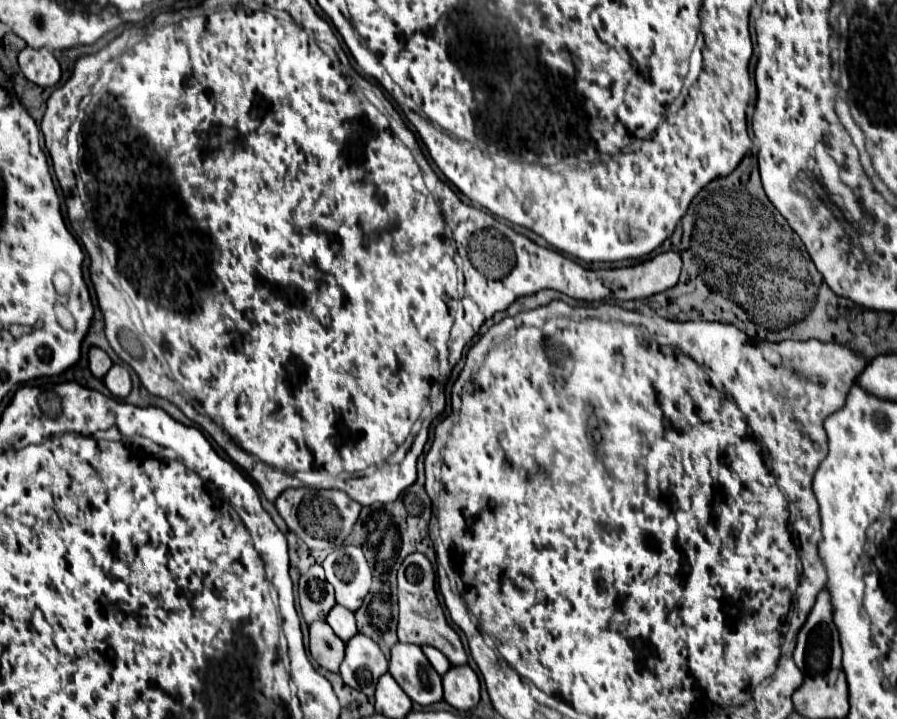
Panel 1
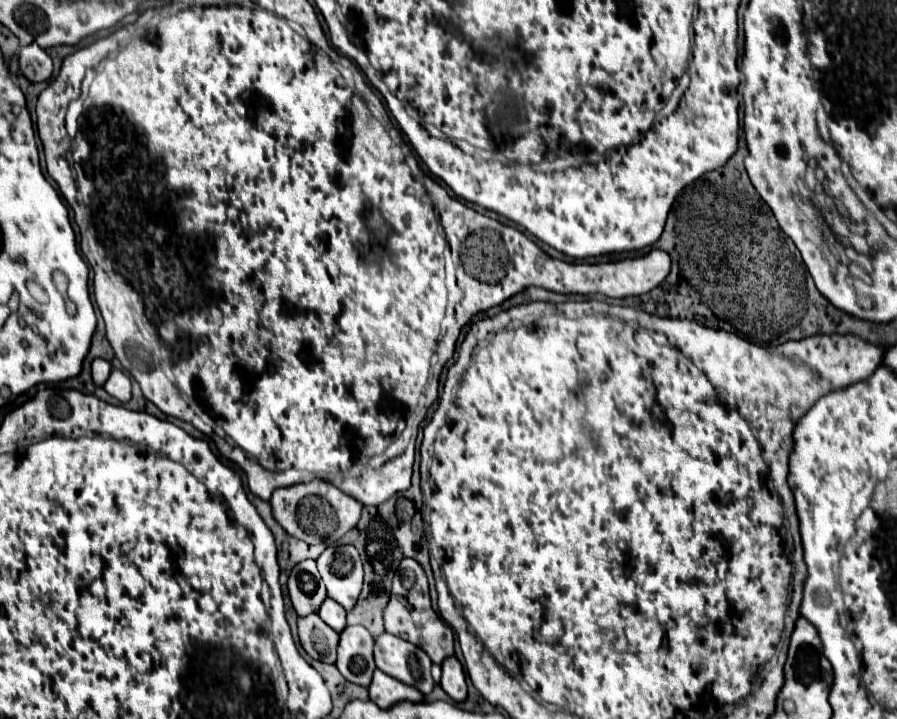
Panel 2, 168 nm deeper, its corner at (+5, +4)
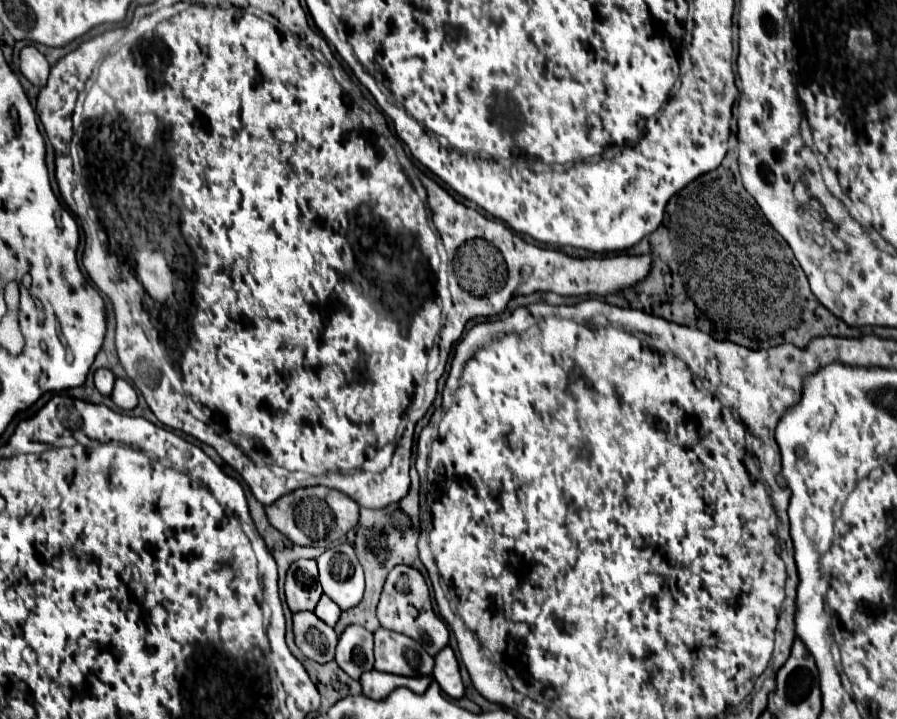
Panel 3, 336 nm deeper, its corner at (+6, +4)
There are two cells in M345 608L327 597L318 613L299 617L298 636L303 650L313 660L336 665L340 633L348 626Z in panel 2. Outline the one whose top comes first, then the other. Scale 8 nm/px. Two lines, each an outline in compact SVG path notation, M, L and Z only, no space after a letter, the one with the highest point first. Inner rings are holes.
M327 597L321 604L318 615L325 624L329 625L337 633L341 633L348 626L345 618L347 611L332 598Z
M318 613L299 617L298 636L303 650L313 660L336 665L340 633L325 624Z

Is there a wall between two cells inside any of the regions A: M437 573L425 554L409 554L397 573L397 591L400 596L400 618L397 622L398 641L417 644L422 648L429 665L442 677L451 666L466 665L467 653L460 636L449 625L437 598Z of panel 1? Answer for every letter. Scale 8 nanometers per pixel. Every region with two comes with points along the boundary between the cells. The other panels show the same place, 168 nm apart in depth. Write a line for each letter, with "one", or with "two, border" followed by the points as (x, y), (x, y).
A: two, border (420, 646), (425, 644), (439, 649), (451, 665)

